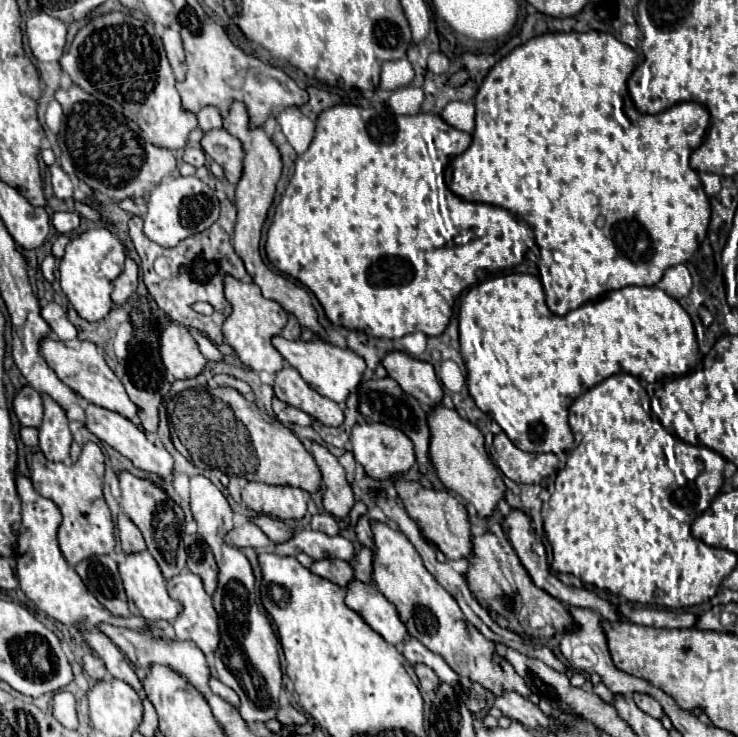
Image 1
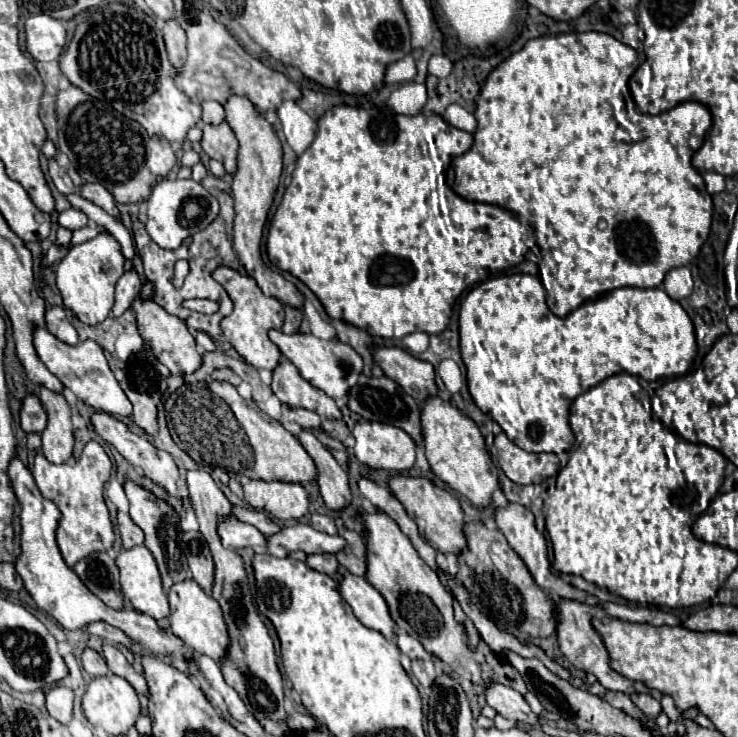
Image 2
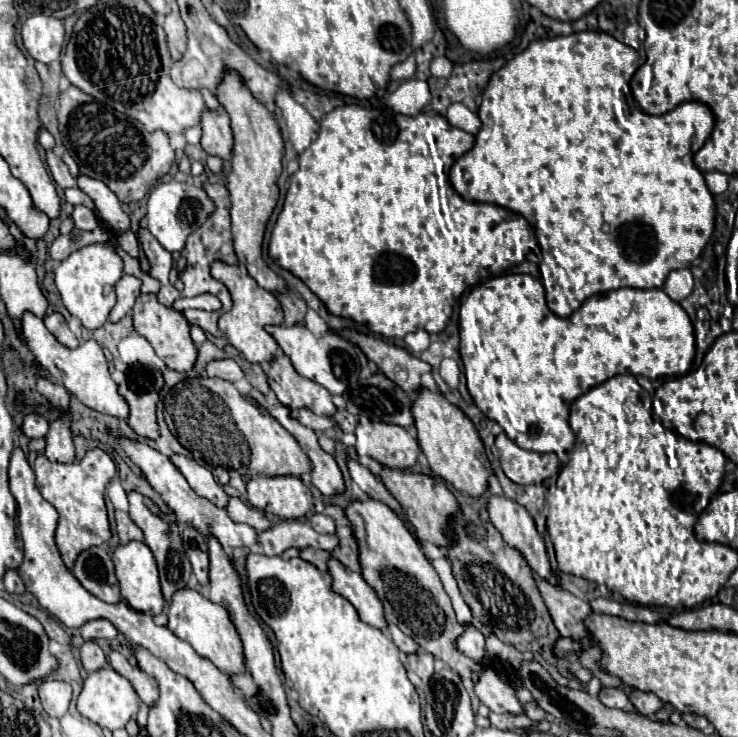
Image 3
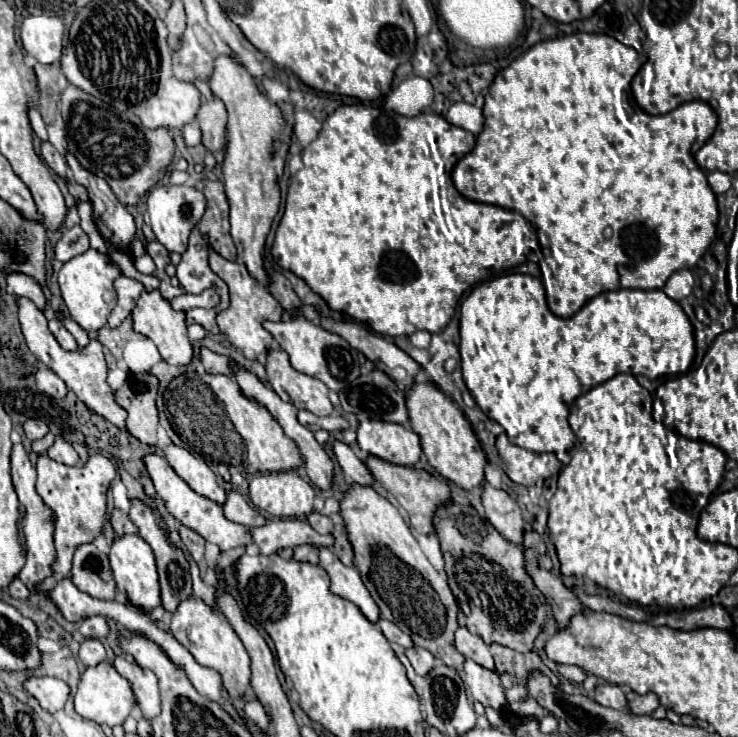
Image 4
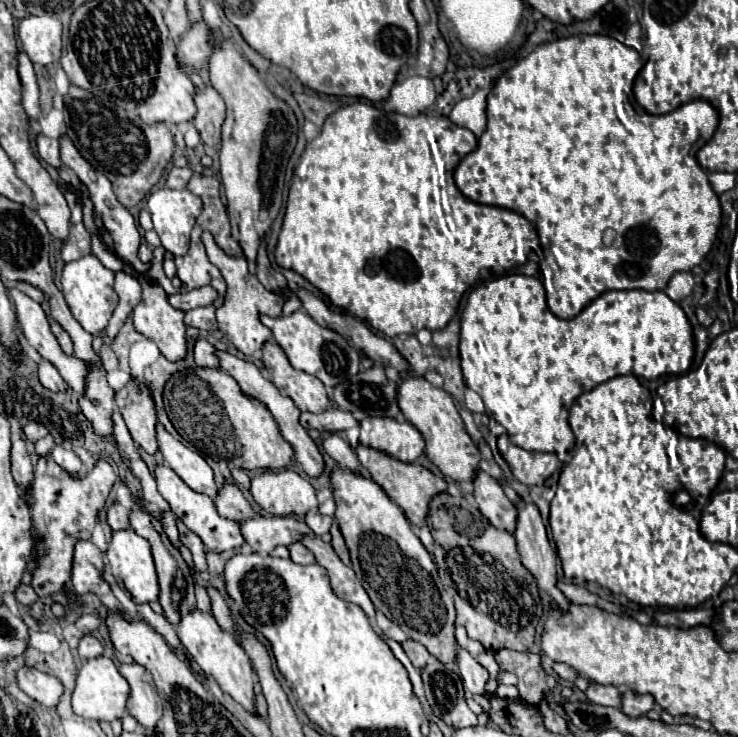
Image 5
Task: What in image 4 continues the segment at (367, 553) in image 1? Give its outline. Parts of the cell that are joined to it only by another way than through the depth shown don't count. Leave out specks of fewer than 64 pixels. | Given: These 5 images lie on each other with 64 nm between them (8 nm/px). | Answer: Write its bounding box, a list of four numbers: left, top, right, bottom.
[332,514,354,566]

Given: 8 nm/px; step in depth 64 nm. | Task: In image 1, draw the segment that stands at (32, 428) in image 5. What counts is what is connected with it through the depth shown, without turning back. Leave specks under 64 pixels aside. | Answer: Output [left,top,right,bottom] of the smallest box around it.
[12,386,44,428]

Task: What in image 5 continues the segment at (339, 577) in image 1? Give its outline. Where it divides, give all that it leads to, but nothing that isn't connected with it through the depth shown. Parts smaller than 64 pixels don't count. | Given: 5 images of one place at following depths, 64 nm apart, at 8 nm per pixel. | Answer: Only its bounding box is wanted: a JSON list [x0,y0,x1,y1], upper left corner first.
[288,542,316,564]

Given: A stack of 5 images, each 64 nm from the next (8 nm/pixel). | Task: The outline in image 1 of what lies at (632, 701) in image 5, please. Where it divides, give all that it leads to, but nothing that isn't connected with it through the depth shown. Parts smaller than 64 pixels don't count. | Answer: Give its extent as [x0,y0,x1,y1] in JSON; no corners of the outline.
[634,694,664,718]

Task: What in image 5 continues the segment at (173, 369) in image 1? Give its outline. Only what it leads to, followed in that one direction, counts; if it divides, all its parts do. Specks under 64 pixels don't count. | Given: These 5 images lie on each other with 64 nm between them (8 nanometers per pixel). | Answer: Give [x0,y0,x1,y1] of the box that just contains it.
[132,280,188,362]

